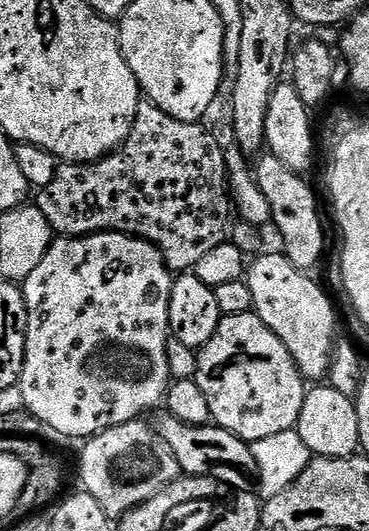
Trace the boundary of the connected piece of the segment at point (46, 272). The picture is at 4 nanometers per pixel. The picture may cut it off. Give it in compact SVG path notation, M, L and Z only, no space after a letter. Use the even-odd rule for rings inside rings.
M106 231L100 235L84 235L82 237L59 237L52 242L51 247L45 253L45 257L37 265L37 269L33 269L33 273L29 273L29 277L23 281L23 295L26 298L27 309L27 329L26 329L26 359L23 362L22 377L19 379L17 387L22 393L22 401L24 408L30 412L31 415L37 417L43 424L52 425L53 429L57 430L57 433L61 433L69 441L83 441L91 438L94 435L98 435L103 431L107 431L110 427L116 427L119 424L125 424L138 420L146 413L150 407L155 407L164 402L167 397L167 388L172 382L171 374L169 373L169 363L167 361L167 341L169 338L169 297L171 296L171 284L173 282L172 276L168 274L166 263L164 263L159 250L152 245L149 241L139 239L135 235L122 235L116 231ZM143 367L147 367L147 375L139 375L139 379L135 379L135 371L143 371Z

